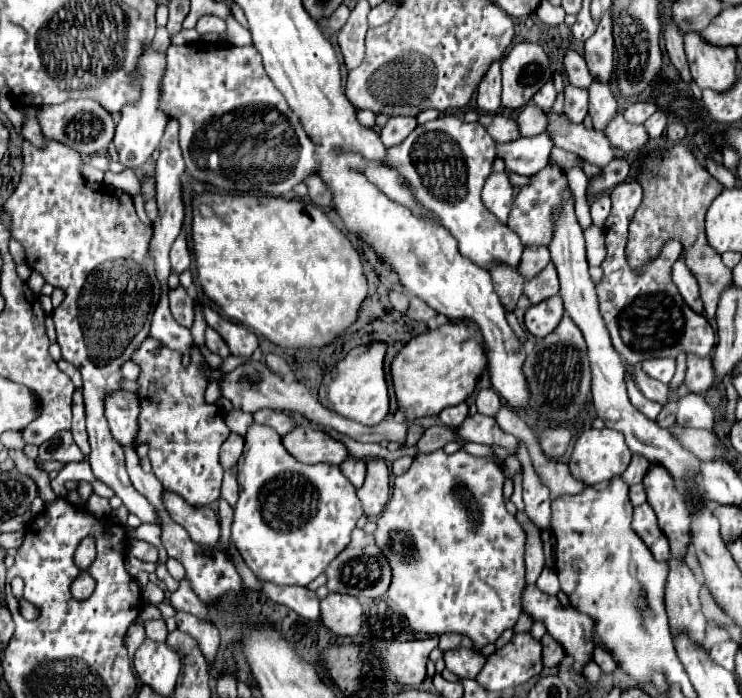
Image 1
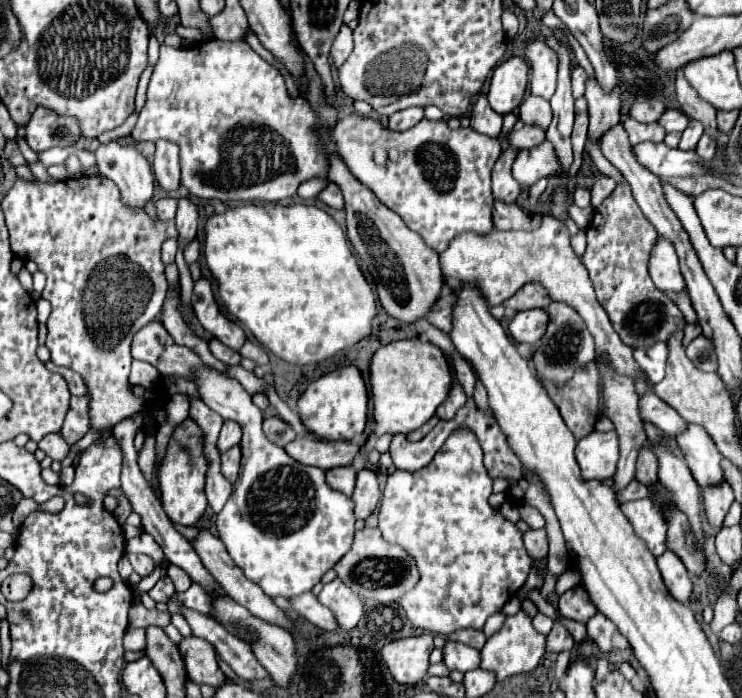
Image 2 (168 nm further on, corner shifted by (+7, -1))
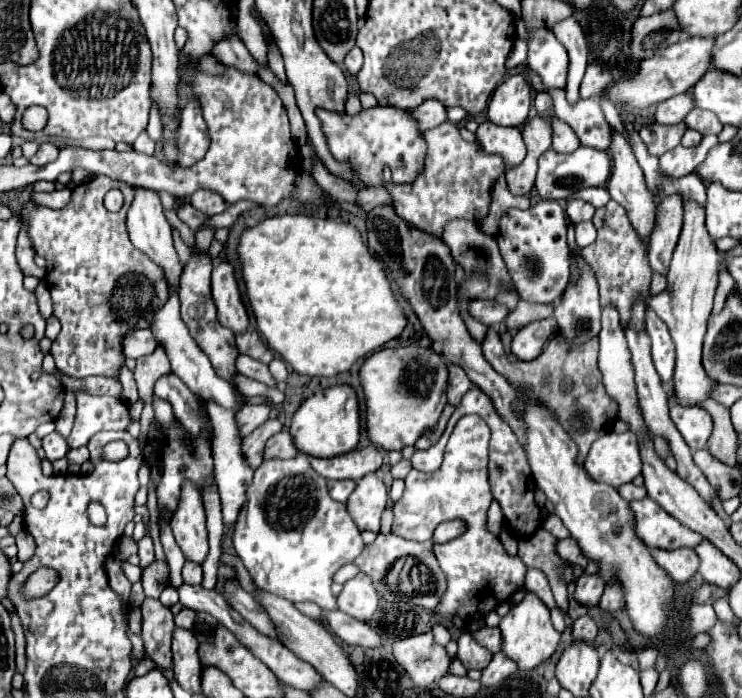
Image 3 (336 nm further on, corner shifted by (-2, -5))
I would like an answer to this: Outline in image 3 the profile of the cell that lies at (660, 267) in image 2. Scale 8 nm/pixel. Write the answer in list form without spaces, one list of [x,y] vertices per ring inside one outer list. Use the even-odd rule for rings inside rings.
[[[679,196],[659,202],[657,224],[649,242],[649,262],[655,272],[667,276],[667,266],[671,264],[671,254],[675,252],[675,242],[679,242],[679,230],[683,226],[683,202]]]

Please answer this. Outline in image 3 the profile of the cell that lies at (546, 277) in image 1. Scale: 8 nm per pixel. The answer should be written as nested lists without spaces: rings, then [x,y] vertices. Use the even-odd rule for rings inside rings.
[[[519,300],[517,308],[509,312],[509,316],[505,318],[507,328],[523,328],[529,322],[541,320],[541,318],[551,318],[553,316],[553,306],[555,304],[535,304],[535,302],[523,302]]]

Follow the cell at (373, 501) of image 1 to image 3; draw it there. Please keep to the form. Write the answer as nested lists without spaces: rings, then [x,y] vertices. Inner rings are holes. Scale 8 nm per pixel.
[[[365,474],[347,500],[347,510],[359,530],[379,532],[379,520],[387,506],[387,488],[375,474]]]

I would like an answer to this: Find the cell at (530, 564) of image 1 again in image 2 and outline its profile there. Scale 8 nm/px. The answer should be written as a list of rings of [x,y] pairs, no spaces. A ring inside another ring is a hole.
[[[528,530],[524,532],[524,548],[530,558],[542,560],[548,554],[548,536],[546,530]]]

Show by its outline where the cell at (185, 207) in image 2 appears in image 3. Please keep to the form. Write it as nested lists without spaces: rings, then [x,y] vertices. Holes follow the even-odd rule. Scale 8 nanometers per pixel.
[[[199,190],[199,192],[195,192],[195,194],[189,198],[189,202],[191,202],[191,206],[193,206],[195,210],[199,210],[199,212],[203,212],[203,214],[207,214],[207,216],[211,216],[211,214],[221,214],[221,212],[225,210],[225,200],[223,200],[219,194],[209,192],[209,190]]]

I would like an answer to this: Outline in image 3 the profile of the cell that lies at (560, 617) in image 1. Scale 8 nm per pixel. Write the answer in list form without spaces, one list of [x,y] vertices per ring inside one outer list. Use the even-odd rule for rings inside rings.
[[[583,574],[575,582],[575,602],[585,608],[595,608],[599,604],[603,590],[605,590],[605,584],[597,574],[593,574],[593,576]]]

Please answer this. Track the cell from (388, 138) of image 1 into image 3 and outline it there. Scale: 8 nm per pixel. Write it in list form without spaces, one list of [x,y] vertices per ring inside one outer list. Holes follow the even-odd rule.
[[[427,100],[427,102],[419,104],[415,110],[411,110],[409,114],[415,118],[419,130],[435,128],[435,126],[439,126],[441,122],[447,120],[447,116],[445,116],[445,106],[443,106],[441,102],[437,102],[437,100]]]

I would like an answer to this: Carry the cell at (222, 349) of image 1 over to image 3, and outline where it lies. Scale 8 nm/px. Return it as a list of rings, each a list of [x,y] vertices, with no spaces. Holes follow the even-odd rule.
[[[239,356],[239,358],[235,360],[235,366],[237,366],[237,372],[241,372],[243,376],[255,378],[255,380],[267,384],[267,386],[275,386],[275,380],[271,378],[267,364],[259,362],[259,360],[253,360],[253,358],[249,358],[249,356]]]

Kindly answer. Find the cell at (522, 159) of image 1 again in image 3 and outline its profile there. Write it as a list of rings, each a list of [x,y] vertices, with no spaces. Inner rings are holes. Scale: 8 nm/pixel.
[[[579,146],[571,154],[557,154],[553,150],[547,150],[539,158],[539,170],[535,180],[535,190],[543,200],[565,200],[567,196],[589,188],[589,186],[601,186],[611,174],[611,158],[607,152],[599,152],[593,148]]]

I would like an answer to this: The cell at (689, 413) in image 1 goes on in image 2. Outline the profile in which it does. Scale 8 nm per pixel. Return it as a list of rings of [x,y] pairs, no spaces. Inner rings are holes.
[[[690,424],[686,434],[678,436],[678,446],[694,480],[700,486],[724,480],[720,468],[722,454],[718,454],[714,442],[710,442],[710,436],[700,426]]]

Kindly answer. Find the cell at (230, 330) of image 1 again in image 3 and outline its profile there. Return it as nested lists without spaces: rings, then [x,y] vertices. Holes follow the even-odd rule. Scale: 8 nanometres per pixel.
[[[221,262],[213,268],[211,274],[211,294],[217,306],[219,324],[233,330],[233,334],[243,334],[249,328],[249,318],[237,288],[233,266]]]

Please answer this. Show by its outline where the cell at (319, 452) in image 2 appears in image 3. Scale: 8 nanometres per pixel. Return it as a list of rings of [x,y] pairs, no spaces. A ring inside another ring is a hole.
[[[375,446],[363,450],[351,450],[351,454],[339,454],[339,458],[309,458],[315,472],[327,480],[359,480],[369,472],[375,472],[383,464],[383,454]]]

